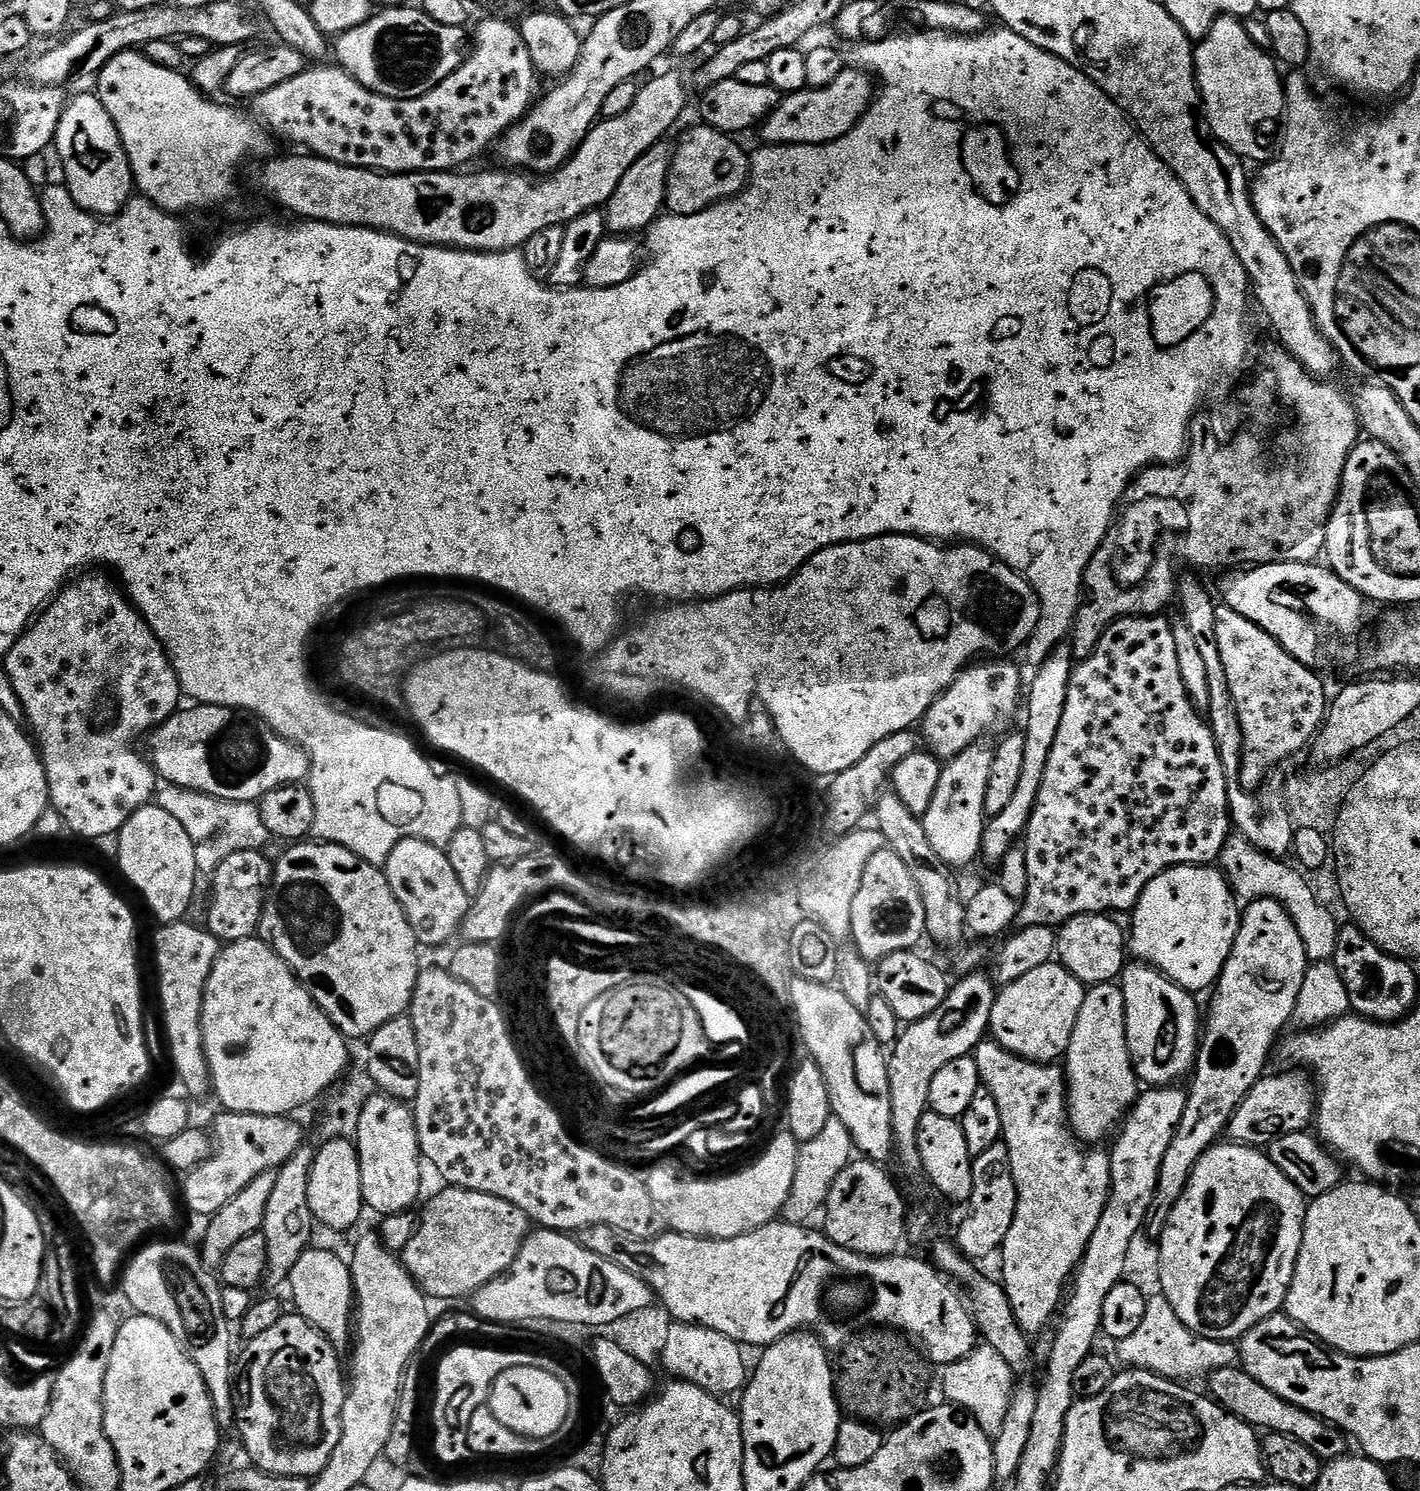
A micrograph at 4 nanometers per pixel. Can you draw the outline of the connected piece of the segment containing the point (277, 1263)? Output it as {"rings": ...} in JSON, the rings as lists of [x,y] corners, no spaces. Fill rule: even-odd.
{"rings":[[[308,1142],[301,1144],[300,1149],[276,1172],[274,1190],[266,1202],[266,1218],[262,1229],[266,1238],[266,1270],[264,1271],[262,1284],[268,1290],[276,1290],[272,1288],[285,1287],[288,1284],[288,1276],[294,1270],[294,1266],[298,1266],[298,1258],[302,1258],[302,1254],[311,1245],[311,1230],[314,1221],[310,1210],[310,1194],[308,1191],[310,1190],[310,1170],[314,1166],[316,1148],[313,1145],[310,1146],[310,1144]]]}

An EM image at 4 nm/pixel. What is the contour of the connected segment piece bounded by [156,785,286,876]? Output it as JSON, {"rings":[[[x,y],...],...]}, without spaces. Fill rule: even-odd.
{"rings":[[[163,785],[157,791],[156,804],[185,827],[186,834],[194,844],[195,864],[201,875],[212,875],[224,859],[238,854],[241,850],[263,851],[266,859],[273,864],[281,860],[286,850],[285,845],[272,838],[263,825],[257,803],[235,803],[232,800],[222,800],[202,792],[190,791],[189,788]]]}

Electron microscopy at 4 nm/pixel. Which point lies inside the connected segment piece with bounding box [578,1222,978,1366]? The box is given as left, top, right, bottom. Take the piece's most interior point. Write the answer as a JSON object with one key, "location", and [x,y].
{"location":[757,1288]}

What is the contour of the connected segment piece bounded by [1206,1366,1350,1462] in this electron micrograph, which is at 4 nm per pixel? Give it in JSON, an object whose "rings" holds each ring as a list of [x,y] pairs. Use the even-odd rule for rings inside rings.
{"rings":[[[1243,1367],[1219,1368],[1207,1377],[1206,1383],[1212,1399],[1221,1404],[1227,1412],[1249,1424],[1251,1428],[1263,1430],[1265,1433],[1286,1434],[1310,1446],[1310,1450],[1314,1450],[1314,1454],[1321,1462],[1331,1462],[1349,1455],[1350,1438],[1338,1426],[1286,1402],[1286,1398],[1278,1398],[1274,1390],[1266,1390],[1266,1386],[1259,1384],[1252,1375],[1244,1371]]]}

